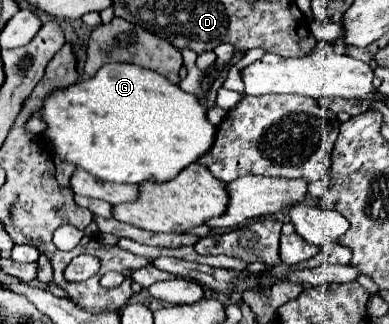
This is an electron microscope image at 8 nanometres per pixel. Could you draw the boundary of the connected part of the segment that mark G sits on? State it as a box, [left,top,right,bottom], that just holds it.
[42,64,216,182]

